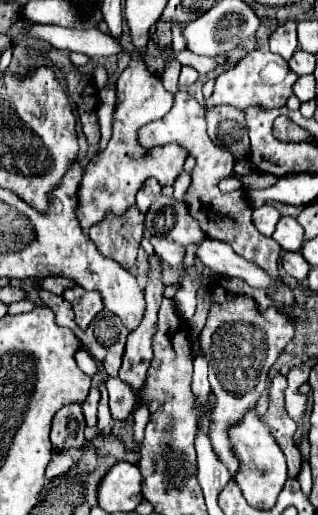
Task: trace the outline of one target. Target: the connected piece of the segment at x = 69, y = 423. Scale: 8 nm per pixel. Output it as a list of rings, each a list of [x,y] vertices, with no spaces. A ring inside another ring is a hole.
[[[76,404],[70,408],[62,408],[52,420],[52,432],[50,432],[52,450],[54,452],[62,452],[70,448],[82,450],[82,446],[86,444],[84,430],[86,430],[86,422],[82,408]]]

